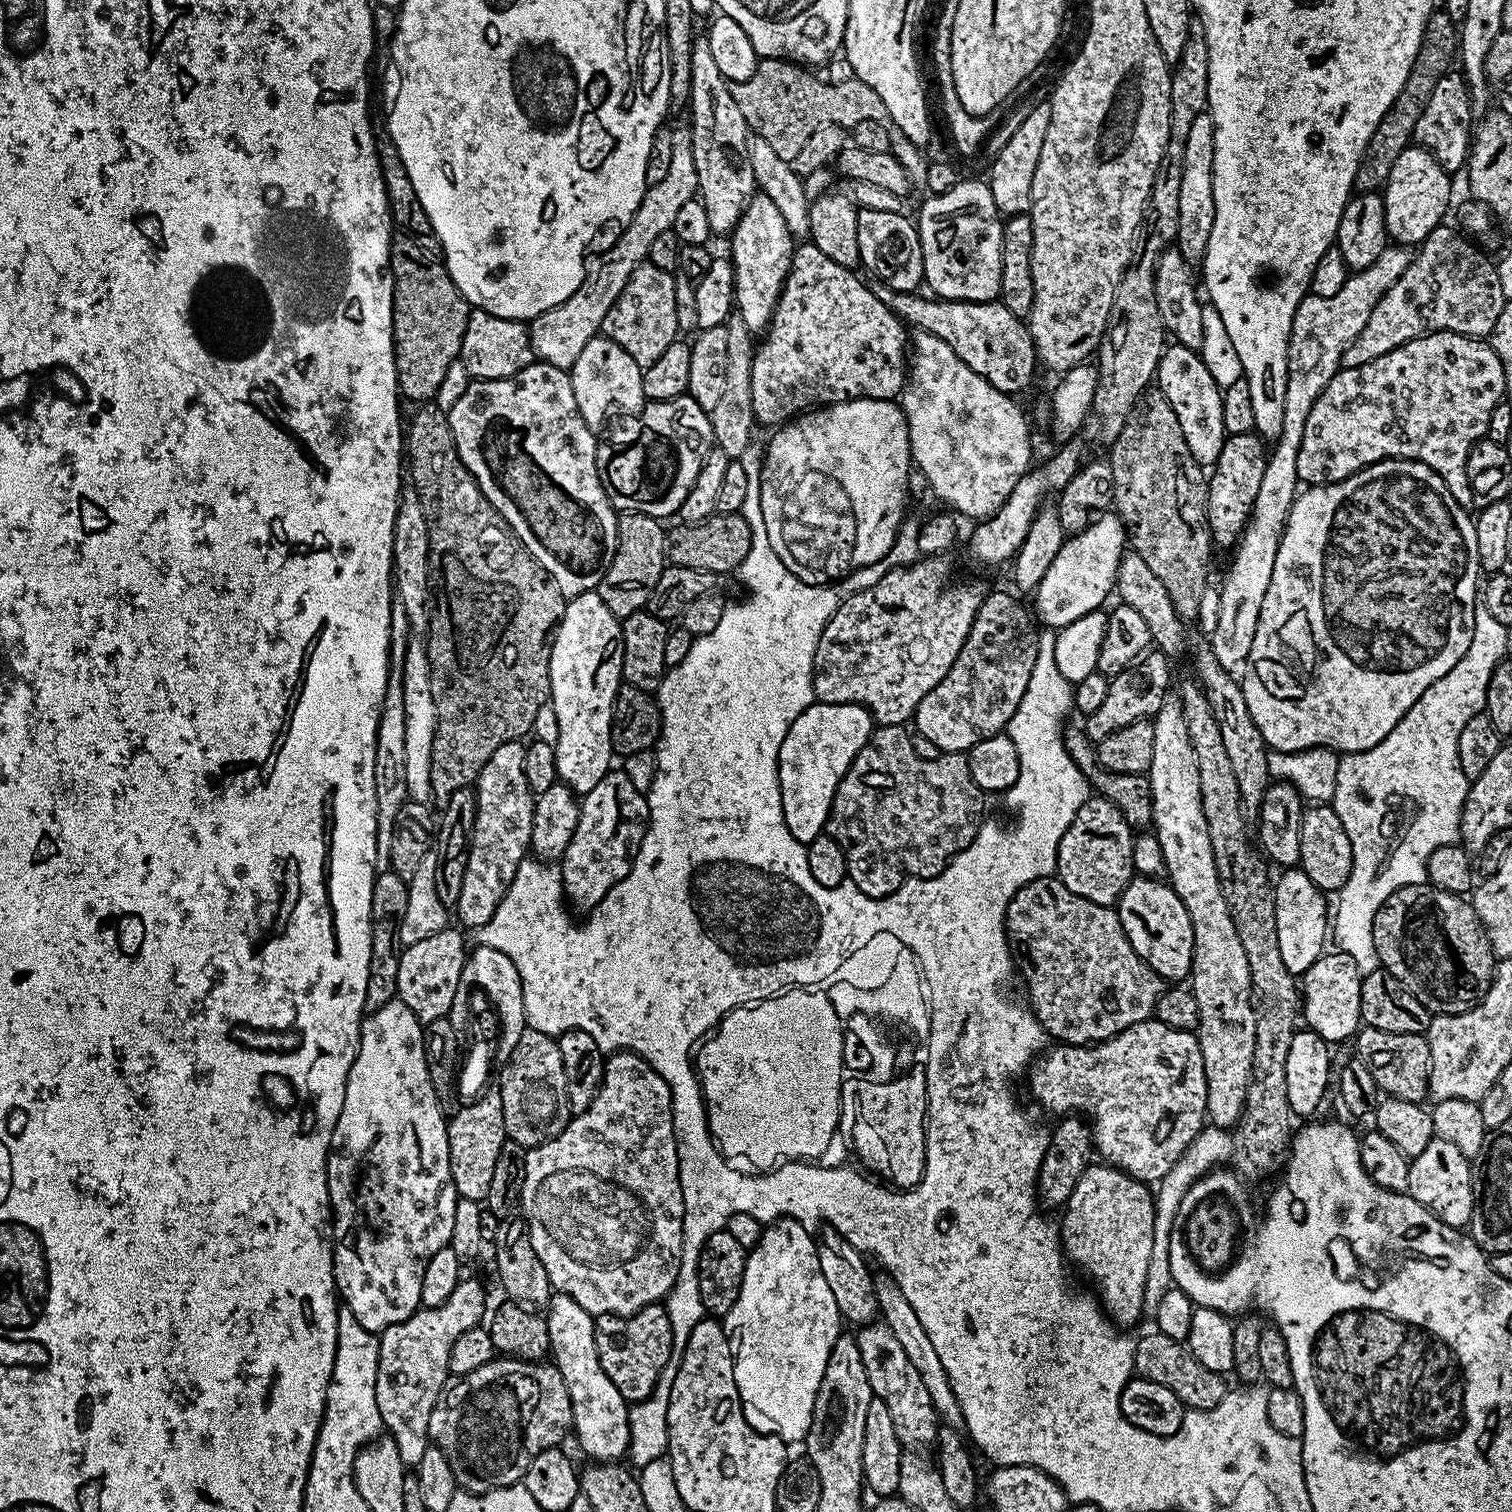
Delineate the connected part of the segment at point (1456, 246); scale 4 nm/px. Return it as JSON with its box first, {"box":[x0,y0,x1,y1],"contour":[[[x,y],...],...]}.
{"box":[1343,228,1506,367],"contour":[[[1435,228],[1419,245],[1417,252],[1420,253],[1409,259],[1402,278],[1386,290],[1378,306],[1374,306],[1366,326],[1362,326],[1362,334],[1358,334],[1344,351],[1343,367],[1374,362],[1374,358],[1382,358],[1382,354],[1390,354],[1390,350],[1430,332],[1491,337],[1506,299],[1500,269],[1486,253],[1479,252],[1471,244],[1472,240],[1463,231],[1452,228]]]}

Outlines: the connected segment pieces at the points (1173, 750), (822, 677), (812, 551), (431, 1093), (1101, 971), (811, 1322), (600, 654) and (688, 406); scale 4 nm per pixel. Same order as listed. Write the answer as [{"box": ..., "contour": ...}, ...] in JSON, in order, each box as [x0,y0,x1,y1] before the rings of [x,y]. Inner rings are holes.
[{"box":[1146,699,1256,1129],"contour":[[[1165,699],[1162,710],[1152,720],[1154,758],[1146,773],[1152,791],[1152,828],[1162,845],[1167,883],[1182,898],[1194,930],[1194,954],[1190,987],[1198,1002],[1198,1039],[1202,1066],[1206,1070],[1207,1119],[1215,1127],[1235,1129],[1246,1102],[1246,1090],[1254,1066],[1256,1009],[1250,1006],[1252,979],[1246,950],[1234,930],[1230,906],[1222,894],[1206,814],[1202,814],[1202,794],[1198,786],[1198,762],[1190,746],[1184,708],[1179,699]]]},{"box":[812,556,986,725],"contour":[[[929,556],[921,558],[914,564],[891,568],[874,586],[863,588],[852,596],[841,600],[838,610],[830,618],[830,622],[822,630],[822,638],[816,647],[814,662],[812,663],[812,691],[815,699],[821,704],[861,704],[872,713],[872,719],[877,725],[903,724],[907,725],[916,715],[918,702],[946,678],[950,666],[954,666],[954,658],[958,658],[958,650],[962,650],[962,642],[966,642],[966,634],[970,634],[970,626],[978,614],[986,595],[986,588],[980,584],[955,584],[952,581],[952,568],[947,564],[944,556]]]},{"box":[760,400,914,586],"contour":[[[847,400],[845,404],[830,404],[827,406],[817,407],[815,410],[809,410],[785,423],[783,426],[777,427],[776,432],[772,436],[772,441],[767,441],[764,450],[764,469],[760,471],[760,505],[762,506],[762,522],[766,522],[766,534],[770,538],[770,546],[774,546],[774,554],[778,554],[778,558],[782,558],[782,562],[786,566],[786,570],[790,570],[790,574],[794,574],[802,582],[807,584],[823,584],[825,586],[831,585],[833,582],[839,582],[848,575],[849,572],[855,572],[858,568],[865,568],[870,566],[874,562],[883,560],[885,554],[888,553],[891,548],[896,545],[896,536],[900,533],[900,525],[904,523],[906,519],[906,513],[904,513],[904,507],[908,504],[908,471],[913,471],[914,465],[912,462],[912,451],[910,450],[910,438],[908,437],[908,423],[904,417],[904,410],[900,407],[899,403],[891,400]],[[810,474],[818,474],[818,476],[824,476],[824,478],[830,478],[838,484],[838,488],[846,494],[848,498],[848,504],[850,508],[856,506],[856,500],[858,502],[864,502],[868,506],[868,522],[856,522],[854,520],[854,540],[852,540],[852,546],[850,546],[850,554],[846,558],[846,564],[838,570],[826,570],[830,568],[830,556],[826,556],[826,552],[830,552],[830,538],[826,538],[828,532],[824,530],[818,530],[818,528],[824,528],[824,510],[820,506],[820,502],[810,502],[808,500],[808,486],[814,490],[820,492],[820,488],[816,488],[816,484],[824,484],[822,480],[824,478],[808,478]]]},{"box":[328,998,456,1334],"contour":[[[399,998],[386,1002],[386,1006],[382,1006],[382,1010],[365,1015],[360,1026],[360,1045],[356,1051],[354,1062],[350,1066],[350,1074],[346,1078],[346,1094],[342,1102],[342,1110],[338,1114],[338,1122],[334,1126],[334,1134],[332,1135],[332,1146],[328,1150],[328,1193],[330,1194],[330,1202],[332,1203],[332,1273],[336,1279],[336,1291],[339,1299],[342,1301],[343,1307],[350,1310],[350,1314],[354,1314],[354,1318],[358,1318],[358,1322],[362,1322],[362,1326],[366,1326],[366,1330],[377,1334],[386,1331],[390,1326],[394,1326],[398,1322],[406,1322],[406,1318],[410,1318],[421,1307],[420,1295],[422,1294],[422,1274],[426,1274],[426,1266],[430,1262],[430,1258],[434,1258],[434,1254],[438,1254],[438,1250],[449,1247],[452,1243],[452,1235],[454,1234],[454,1222],[456,1221],[456,1187],[452,1181],[452,1171],[450,1170],[450,1146],[448,1145],[448,1120],[446,1119],[445,1109],[439,1100],[436,1099],[436,1091],[430,1082],[430,1074],[426,1070],[426,1054],[424,1053],[424,1028],[422,1022],[414,1014],[414,1010],[410,1010],[410,1006],[406,1006],[406,1002],[402,1002]]]},{"box":[1004,875,1166,1044],"contour":[[[1055,875],[1043,876],[1026,886],[1022,886],[1022,890],[1018,890],[1014,894],[1004,919],[1004,929],[1008,935],[1008,946],[1012,950],[1012,959],[1018,969],[1019,979],[1021,976],[1024,979],[1025,986],[1028,987],[1027,1003],[1036,1015],[1036,1019],[1040,1021],[1040,1025],[1044,1027],[1045,1033],[1051,1039],[1053,1036],[1053,1041],[1065,1044],[1101,1044],[1103,1040],[1109,1040],[1111,1036],[1116,1036],[1122,1030],[1149,1019],[1155,1013],[1156,1003],[1160,995],[1164,993],[1166,982],[1136,953],[1134,946],[1130,946],[1130,942],[1120,925],[1120,915],[1116,913],[1115,907],[1090,902],[1086,898],[1074,894],[1074,890],[1066,890],[1064,883]]]},{"box":[722,1218,842,1442],"contour":[[[781,1218],[775,1222],[769,1223],[761,1231],[760,1240],[748,1252],[746,1266],[742,1274],[742,1286],[738,1294],[738,1302],[722,1317],[724,1332],[728,1336],[728,1343],[734,1346],[734,1382],[738,1386],[740,1401],[744,1403],[744,1417],[755,1432],[765,1436],[776,1436],[779,1440],[785,1442],[803,1441],[808,1432],[808,1427],[814,1414],[814,1398],[818,1386],[822,1382],[822,1374],[826,1374],[826,1362],[830,1358],[830,1350],[834,1342],[842,1334],[842,1317],[838,1310],[838,1302],[834,1302],[834,1293],[830,1291],[830,1286],[826,1282],[826,1277],[822,1275],[822,1266],[818,1266],[818,1250],[816,1242],[811,1232],[799,1220],[789,1220]]]},{"box":[550,590,624,794],"contour":[[[594,590],[571,597],[565,603],[564,617],[556,625],[552,636],[550,654],[550,703],[554,706],[554,715],[558,717],[558,742],[556,750],[556,775],[559,783],[565,784],[577,794],[594,790],[598,782],[613,767],[612,750],[612,707],[622,683],[622,654],[624,639],[620,633],[621,621],[602,602]]]},{"box":[604,394,714,517],"contour":[[[685,394],[673,400],[645,403],[638,419],[644,428],[644,440],[640,440],[640,448],[632,456],[644,468],[608,468],[610,486],[604,487],[604,493],[620,512],[675,517],[694,486],[694,478],[698,478],[698,470],[702,470],[705,454],[714,447],[710,418],[694,398]]]}]

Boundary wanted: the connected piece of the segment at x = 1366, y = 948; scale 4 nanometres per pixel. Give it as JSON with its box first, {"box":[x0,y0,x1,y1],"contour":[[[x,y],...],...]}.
{"box":[1330,602,1509,977],"contour":[[[1478,602],[1474,606],[1470,646],[1466,654],[1462,654],[1458,666],[1431,684],[1422,698],[1410,706],[1398,726],[1394,726],[1394,730],[1390,730],[1390,734],[1378,742],[1378,746],[1340,756],[1338,782],[1330,806],[1338,818],[1342,818],[1346,838],[1350,838],[1354,862],[1346,886],[1342,886],[1335,897],[1337,900],[1336,904],[1334,900],[1334,919],[1330,924],[1330,932],[1334,940],[1336,936],[1335,947],[1354,958],[1363,977],[1380,967],[1380,959],[1374,950],[1374,914],[1378,914],[1390,894],[1411,884],[1427,881],[1428,859],[1434,850],[1438,850],[1438,846],[1450,846],[1460,840],[1460,819],[1470,782],[1466,774],[1462,774],[1462,766],[1458,766],[1458,734],[1462,734],[1462,726],[1466,726],[1470,718],[1485,711],[1490,678],[1496,665],[1506,656],[1504,651],[1508,648],[1508,632],[1509,625],[1496,621],[1490,615],[1490,610]]]}

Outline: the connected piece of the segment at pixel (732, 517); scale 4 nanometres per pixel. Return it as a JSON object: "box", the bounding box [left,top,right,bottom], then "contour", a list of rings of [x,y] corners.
{"box":[666,512,750,573],"contour":[[[735,512],[713,514],[697,524],[681,523],[667,533],[666,556],[672,564],[703,572],[735,573],[750,550],[750,526],[746,518]]]}

